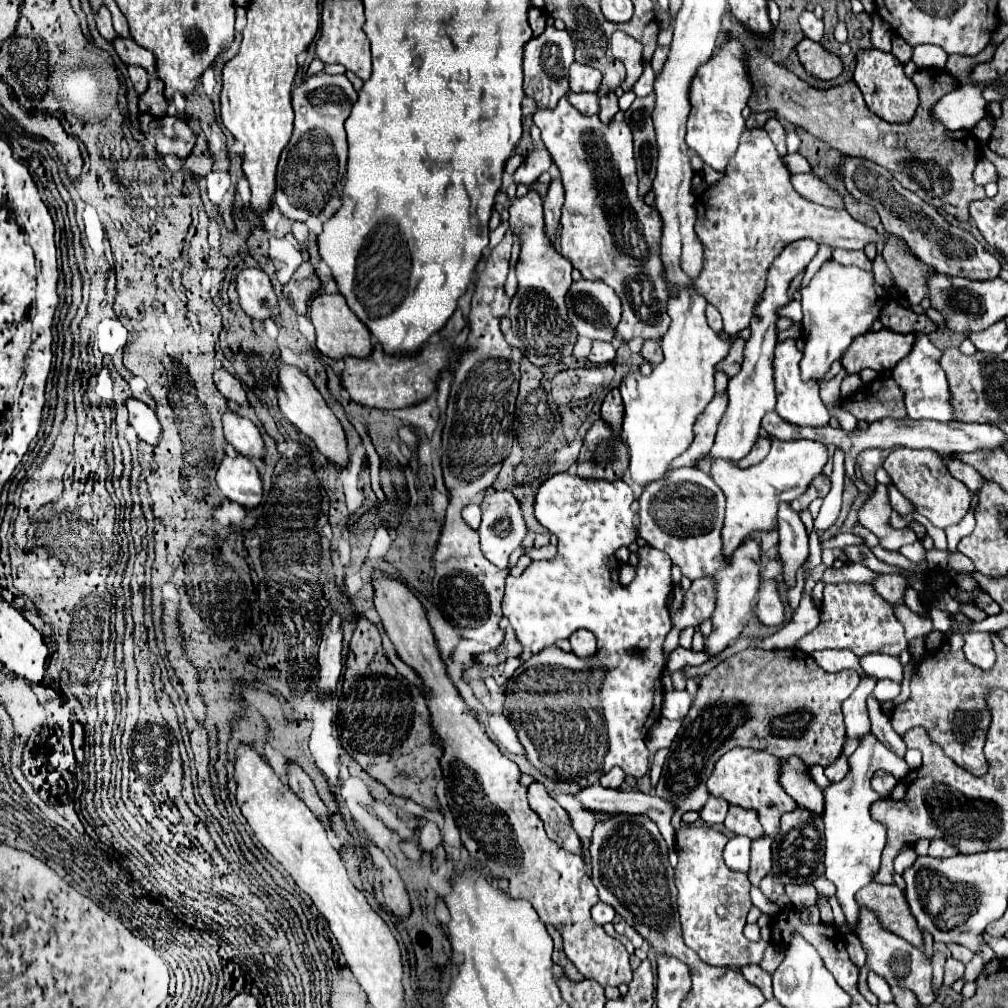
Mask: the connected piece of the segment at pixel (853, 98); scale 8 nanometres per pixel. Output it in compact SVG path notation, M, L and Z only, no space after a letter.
M732 29L730 33L726 33L728 39L736 39L742 43L742 47L746 49L746 69L748 69L748 77L752 79L752 95L748 99L748 105L752 111L774 111L778 119L786 119L798 127L804 127L806 131L810 131L812 135L820 137L822 141L828 141L832 145L836 145L836 149L840 149L844 155L848 157L864 157L868 161L874 161L876 165L882 165L886 171L892 173L894 179L898 179L904 187L908 187L912 193L916 193L918 197L922 197L926 203L934 205L936 209L944 209L948 215L960 219L960 221L968 221L968 203L974 201L974 199L984 199L984 187L976 185L974 179L972 179L972 171L974 171L974 165L978 161L978 143L968 137L968 131L952 131L948 133L946 129L940 129L936 125L930 125L930 119L928 119L928 107L932 105L932 101L938 101L942 95L958 89L958 81L944 69L918 69L916 75L922 75L928 73L928 85L924 89L918 89L920 93L920 107L914 115L914 121L910 121L908 125L888 125L884 123L878 115L870 113L866 103L862 101L862 93L858 89L856 83L844 83L844 85L838 85L838 87L832 87L832 89L826 89L826 91L820 91L820 89L812 89L808 83L804 83L802 79L798 79L794 73L786 71L784 67L776 65L770 57L766 57L756 41L748 41L746 37L748 33L746 31L740 31L740 29Z

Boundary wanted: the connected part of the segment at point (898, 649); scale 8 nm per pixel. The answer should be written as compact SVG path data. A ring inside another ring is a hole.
M828 583L824 585L820 625L800 639L796 647L804 649L804 653L812 653L816 649L848 649L856 655L902 653L908 647L908 641L894 609L872 589L870 583Z

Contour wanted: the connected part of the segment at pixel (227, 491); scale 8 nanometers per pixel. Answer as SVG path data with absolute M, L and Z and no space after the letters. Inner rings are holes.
M240 453L234 457L224 455L216 473L216 483L226 499L236 501L242 507L256 507L262 499L260 475L254 463Z

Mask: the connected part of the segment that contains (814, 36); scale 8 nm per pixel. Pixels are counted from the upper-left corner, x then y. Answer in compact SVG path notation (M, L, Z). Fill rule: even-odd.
M804 11L804 15L800 15L800 27L804 31L804 35L812 41L822 41L824 37L824 23L812 13L812 11Z

